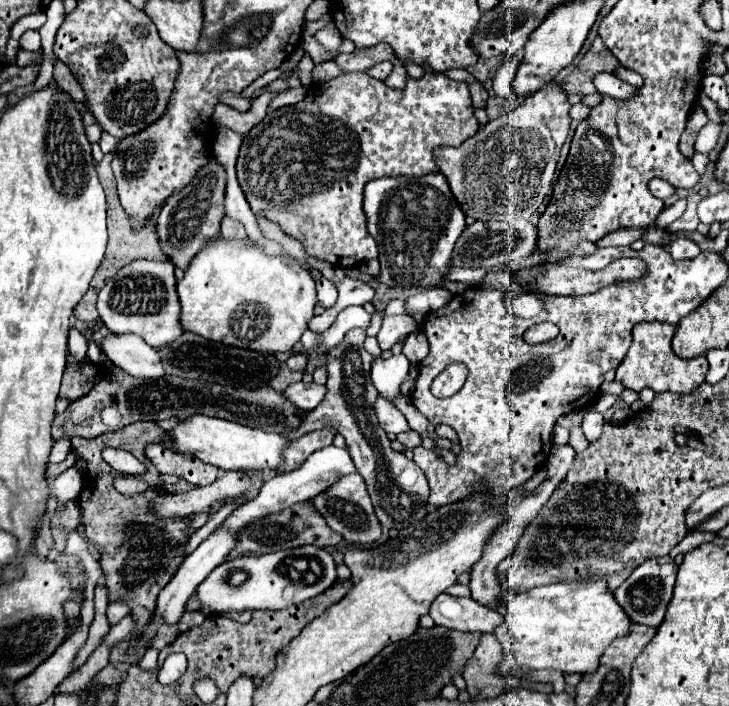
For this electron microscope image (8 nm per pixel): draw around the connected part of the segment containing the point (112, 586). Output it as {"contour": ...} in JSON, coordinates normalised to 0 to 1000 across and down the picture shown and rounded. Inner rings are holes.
{"contour":[[[184,598],[178,603],[173,603],[170,609],[162,609],[162,612],[151,612],[151,615],[143,615],[143,618],[134,618],[134,620],[126,620],[126,623],[99,623],[99,637],[104,643],[104,649],[112,649],[118,654],[118,663],[115,663],[115,688],[112,688],[112,697],[107,703],[107,717],[112,722],[112,745],[118,748],[118,762],[132,773],[132,779],[137,782],[137,802],[140,802],[140,810],[143,810],[143,822],[145,822],[145,833],[148,833],[148,847],[151,853],[170,853],[173,858],[178,858],[178,873],[181,878],[187,881],[187,892],[173,904],[176,909],[184,909],[192,904],[192,895],[209,881],[211,875],[211,864],[214,864],[214,850],[217,850],[217,841],[222,839],[222,833],[239,819],[239,810],[244,810],[247,799],[252,796],[252,776],[258,771],[258,745],[263,739],[261,731],[255,734],[217,734],[209,722],[206,722],[206,714],[225,700],[225,686],[219,683],[219,669],[211,663],[211,657],[206,654],[206,649],[200,649],[198,637],[203,629],[222,629],[228,635],[236,637],[236,620],[228,609],[222,609],[217,601],[211,598]],[[151,632],[151,635],[167,635],[173,640],[181,640],[189,652],[195,652],[200,660],[203,660],[203,669],[198,674],[198,680],[203,683],[203,694],[195,697],[195,700],[187,700],[181,705],[173,705],[167,703],[159,691],[156,691],[156,680],[159,677],[170,677],[173,671],[167,669],[159,669],[154,666],[143,652],[140,652],[140,637]]]}

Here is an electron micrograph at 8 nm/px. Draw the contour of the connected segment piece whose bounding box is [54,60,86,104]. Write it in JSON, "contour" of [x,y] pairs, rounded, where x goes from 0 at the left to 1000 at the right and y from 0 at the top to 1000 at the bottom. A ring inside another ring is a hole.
{"contour":[[[77,85],[77,91],[74,91],[74,116],[77,116],[85,127],[91,127],[104,144],[118,147],[118,133],[115,133],[112,122],[107,119],[107,113],[102,110],[102,105],[96,102],[96,96],[93,96],[85,85]]]}

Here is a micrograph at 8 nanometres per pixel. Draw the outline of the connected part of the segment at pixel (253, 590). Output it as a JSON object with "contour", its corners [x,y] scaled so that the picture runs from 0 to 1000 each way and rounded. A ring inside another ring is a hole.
{"contour":[[[412,773],[401,779],[384,779],[362,788],[326,788],[294,805],[288,816],[272,827],[266,847],[274,853],[272,867],[280,873],[310,870],[310,867],[348,867],[348,864],[387,864],[398,856],[412,856],[447,833],[461,822],[461,799],[455,788],[436,773]],[[324,807],[340,813],[329,830],[316,830],[313,816]]]}

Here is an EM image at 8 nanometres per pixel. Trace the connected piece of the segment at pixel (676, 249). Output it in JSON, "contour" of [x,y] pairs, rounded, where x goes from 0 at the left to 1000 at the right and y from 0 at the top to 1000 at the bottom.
{"contour":[[[930,337],[919,346],[916,357],[922,360],[925,368],[941,368],[941,365],[952,365],[957,363],[963,354],[960,348],[952,343],[952,340],[944,340],[944,337]]]}

